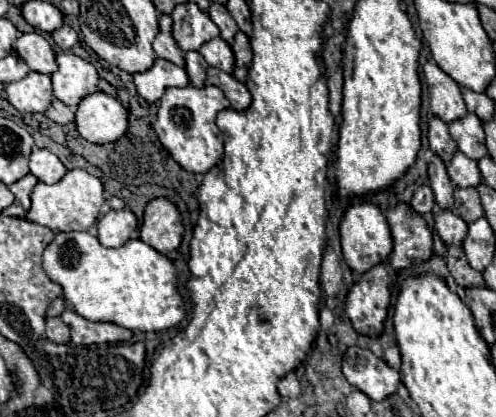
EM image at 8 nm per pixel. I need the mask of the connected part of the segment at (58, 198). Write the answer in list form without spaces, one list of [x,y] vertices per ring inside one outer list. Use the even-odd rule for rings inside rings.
[[[75,169],[75,171],[67,171],[65,177],[55,183],[55,185],[47,185],[47,183],[37,183],[33,193],[31,193],[31,209],[27,213],[27,219],[31,223],[39,223],[49,227],[53,233],[69,233],[69,231],[87,231],[99,215],[99,207],[105,201],[105,189],[103,183],[89,175],[87,171]]]

